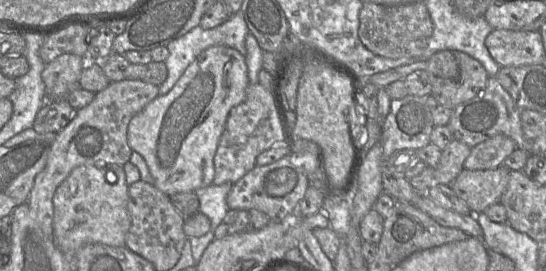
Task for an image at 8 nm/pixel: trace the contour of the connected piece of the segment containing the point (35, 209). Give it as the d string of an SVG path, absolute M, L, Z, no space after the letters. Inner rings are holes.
M128 78L111 82L107 88L95 94L88 106L78 110L73 120L56 134L46 166L36 175L27 201L32 218L46 237L54 238L53 196L58 186L78 166L91 164L123 166L129 162L133 151L127 141L129 122L158 96L159 86L141 80Z

